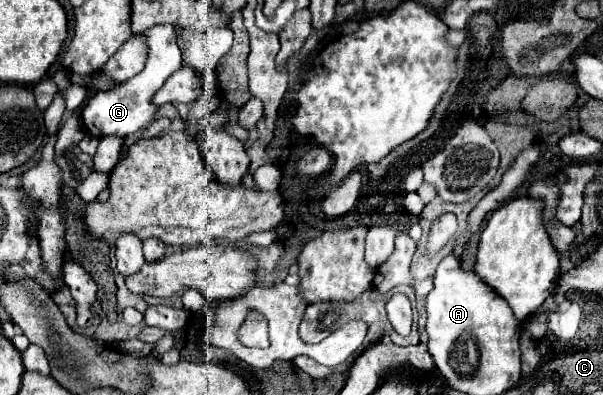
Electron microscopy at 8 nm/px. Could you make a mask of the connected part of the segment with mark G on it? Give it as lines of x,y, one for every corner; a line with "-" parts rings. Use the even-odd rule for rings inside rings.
154,25
142,31
142,35
148,47
144,71
110,91
98,91
82,109
82,121
86,129
96,137
106,137
106,135
128,137
140,129
146,129
152,123
152,115
156,113
156,107
150,103
152,95
166,83
166,79
172,73
176,73
182,67
182,55
176,43
176,29
172,25

